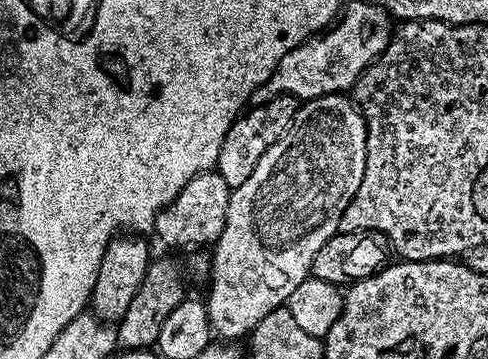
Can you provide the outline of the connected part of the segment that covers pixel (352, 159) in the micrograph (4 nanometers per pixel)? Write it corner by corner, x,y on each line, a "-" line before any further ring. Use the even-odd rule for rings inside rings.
326,93
322,97
299,104
293,125
287,129
280,140
272,143
272,147
268,147
268,151
264,151
264,155
260,155
260,163
256,163
256,171
252,171
252,175
248,175
248,179
244,179
244,183
240,183
240,187
233,189
230,194
224,231
212,246
214,258
211,256
208,261
210,294
204,297
210,328
218,337
220,335
230,337
222,339
245,338
254,330
256,323
260,323
260,319
264,319
264,315
268,315
268,311
283,308
286,300
292,295
292,291
296,291
296,287
300,287
300,283
304,283
306,278
311,276
310,268
312,267
312,259
316,259
316,251
320,251
320,247
324,247
324,243
328,243
328,239
333,233
338,232
340,219
344,215
348,203
352,203
352,199
360,187
360,179
364,179
367,152
366,119
363,110
349,96
340,93

